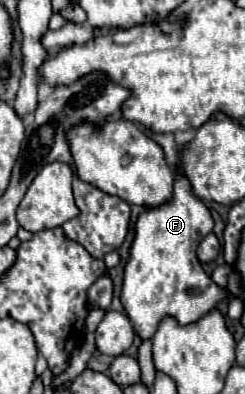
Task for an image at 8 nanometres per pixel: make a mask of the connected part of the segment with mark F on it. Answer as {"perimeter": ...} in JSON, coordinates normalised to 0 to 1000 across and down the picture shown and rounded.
{"perimeter":[[[735,442],[718,447],[702,508],[571,543],[490,746],[498,777],[571,863],[612,863],[678,802],[718,807],[743,827],[792,822],[931,756],[931,741],[865,716],[800,655],[800,629],[865,589],[865,574],[857,533],[784,492],[776,462]]]}

